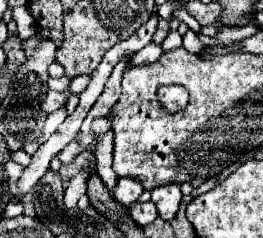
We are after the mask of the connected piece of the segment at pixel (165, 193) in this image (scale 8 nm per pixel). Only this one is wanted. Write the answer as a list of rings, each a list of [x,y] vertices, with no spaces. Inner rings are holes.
[[[166,184],[166,186],[154,188],[152,190],[152,202],[156,204],[160,218],[166,222],[172,222],[178,208],[180,208],[180,202],[182,202],[180,186],[178,184]]]

